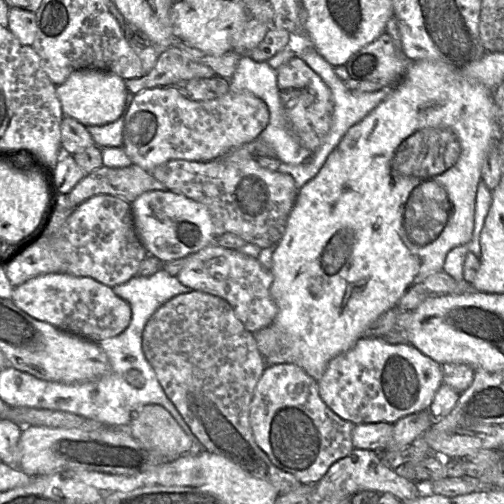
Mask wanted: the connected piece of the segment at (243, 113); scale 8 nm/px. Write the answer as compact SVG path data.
M175 86L158 87L144 90L134 96L125 116L122 148L132 164L148 172L170 160L211 161L257 139L269 119L266 103L249 91L232 89L220 98L196 102L184 98Z

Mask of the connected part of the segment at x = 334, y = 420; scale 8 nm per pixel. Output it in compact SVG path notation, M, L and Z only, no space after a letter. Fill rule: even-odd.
M277 363L274 365L269 365L265 368L264 373L259 379L254 395L250 404L249 421L253 433L253 437L257 445L263 450L263 452L268 456L270 461L277 468L284 472L292 474L301 484L314 485L317 483L328 471L328 469L339 459L347 456L353 450L352 443L352 432L356 425L353 423L343 420L338 415L336 415L321 399L319 395L318 383L311 376L309 376L302 368L295 364L290 363Z

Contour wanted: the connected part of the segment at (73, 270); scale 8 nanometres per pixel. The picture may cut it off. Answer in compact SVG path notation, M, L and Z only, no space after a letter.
M96 195L77 206L62 227L62 233L71 243L67 273L90 277L111 288L137 275L148 252L136 232L131 203L111 195Z

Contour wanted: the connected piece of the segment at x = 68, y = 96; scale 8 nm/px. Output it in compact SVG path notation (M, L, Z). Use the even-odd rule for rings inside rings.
M94 69L74 71L56 88L65 116L76 119L86 127L101 126L116 121L123 112L128 91L125 80L116 74Z

